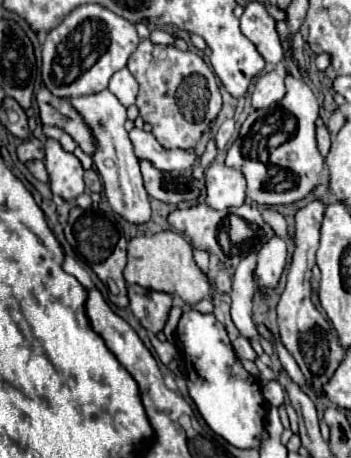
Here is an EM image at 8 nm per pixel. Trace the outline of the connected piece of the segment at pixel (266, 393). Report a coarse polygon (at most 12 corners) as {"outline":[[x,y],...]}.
{"outline":[[277,381],[263,387],[263,397],[279,407],[285,401],[285,391]]}

